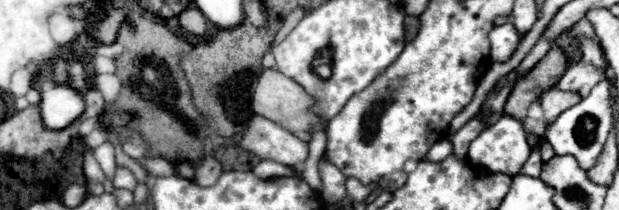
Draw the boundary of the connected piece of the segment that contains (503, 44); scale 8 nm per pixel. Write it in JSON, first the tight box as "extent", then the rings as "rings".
{"extent":[490,22,520,62],"rings":[[[510,22],[502,24],[502,26],[494,26],[490,32],[490,44],[492,44],[492,60],[496,62],[506,62],[512,52],[516,50],[518,42],[520,42],[520,34],[514,30],[514,26]]]}

